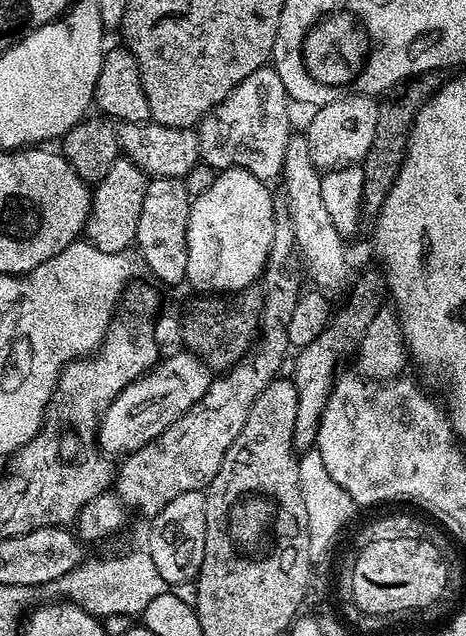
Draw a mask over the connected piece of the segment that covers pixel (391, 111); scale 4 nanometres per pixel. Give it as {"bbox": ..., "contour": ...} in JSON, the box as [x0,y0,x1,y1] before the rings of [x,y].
{"bbox":[361,71,442,225],"contour":[[[435,71],[413,75],[410,79],[405,79],[394,86],[392,97],[389,97],[394,99],[386,98],[384,100],[386,103],[382,102],[378,106],[379,121],[375,125],[375,138],[371,140],[371,149],[367,149],[367,157],[363,161],[365,176],[361,202],[362,224],[372,225],[377,222],[377,215],[383,209],[383,201],[387,201],[387,193],[391,193],[391,185],[395,185],[395,177],[399,177],[399,169],[405,160],[405,150],[409,144],[409,134],[415,117],[442,82],[442,76]]]}

